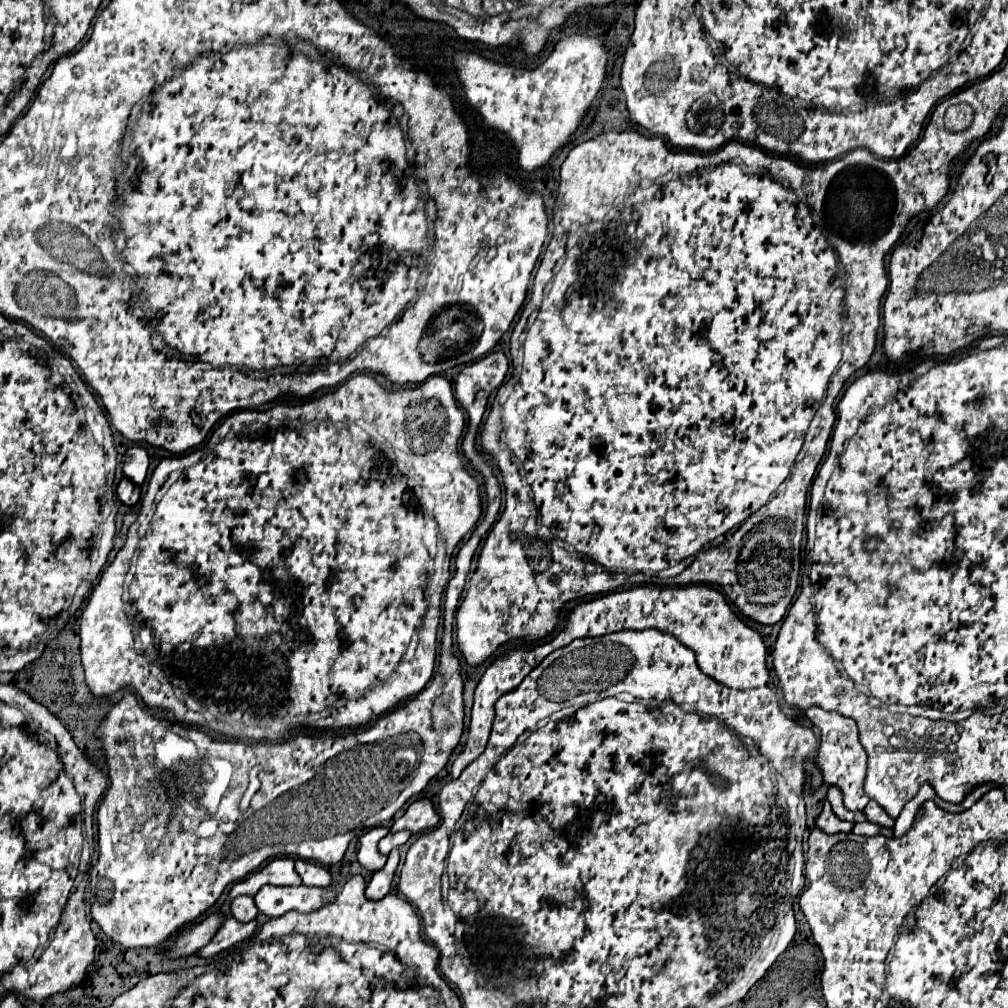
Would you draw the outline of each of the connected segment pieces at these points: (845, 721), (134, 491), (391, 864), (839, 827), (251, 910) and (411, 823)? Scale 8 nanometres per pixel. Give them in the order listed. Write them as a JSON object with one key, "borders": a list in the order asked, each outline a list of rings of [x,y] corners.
{"borders":[[[[812,706],[810,710],[804,712],[810,722],[820,728],[822,738],[820,738],[820,750],[816,756],[816,766],[822,772],[822,780],[828,786],[840,788],[844,796],[844,808],[846,810],[864,810],[864,806],[870,802],[870,798],[864,794],[864,774],[866,774],[866,752],[858,740],[858,726],[852,718],[844,718],[836,712],[826,712],[818,706]]],[[[124,478],[124,480],[120,482],[120,486],[118,486],[116,492],[118,492],[120,502],[126,504],[126,506],[134,506],[134,504],[140,500],[140,488],[138,488],[136,484],[128,482],[128,478]]],[[[392,850],[388,854],[388,862],[386,866],[380,870],[380,872],[374,872],[370,882],[368,882],[368,888],[366,888],[366,898],[368,900],[378,900],[382,896],[386,896],[390,892],[390,886],[392,886],[392,878],[396,874],[396,868],[398,868],[398,850]]],[[[824,804],[824,810],[816,820],[816,828],[820,828],[824,834],[836,834],[836,832],[846,832],[848,834],[852,830],[852,826],[854,824],[836,818],[832,808],[830,808],[830,804]]],[[[238,896],[238,898],[234,898],[232,900],[232,914],[240,922],[254,920],[256,914],[258,914],[258,908],[254,904],[254,898],[250,898],[250,896]]],[[[420,798],[408,806],[402,818],[392,824],[392,832],[410,830],[412,834],[420,834],[432,830],[440,822],[440,816],[434,810],[434,804],[428,798]]]]}

